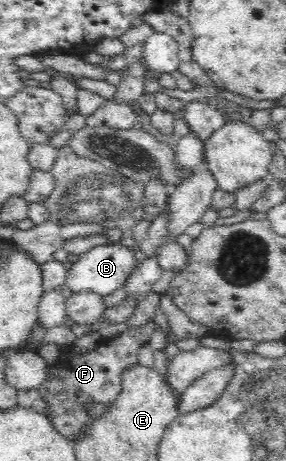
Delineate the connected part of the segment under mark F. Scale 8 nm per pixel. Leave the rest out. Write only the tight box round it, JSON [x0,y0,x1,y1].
[38,320,158,440]

